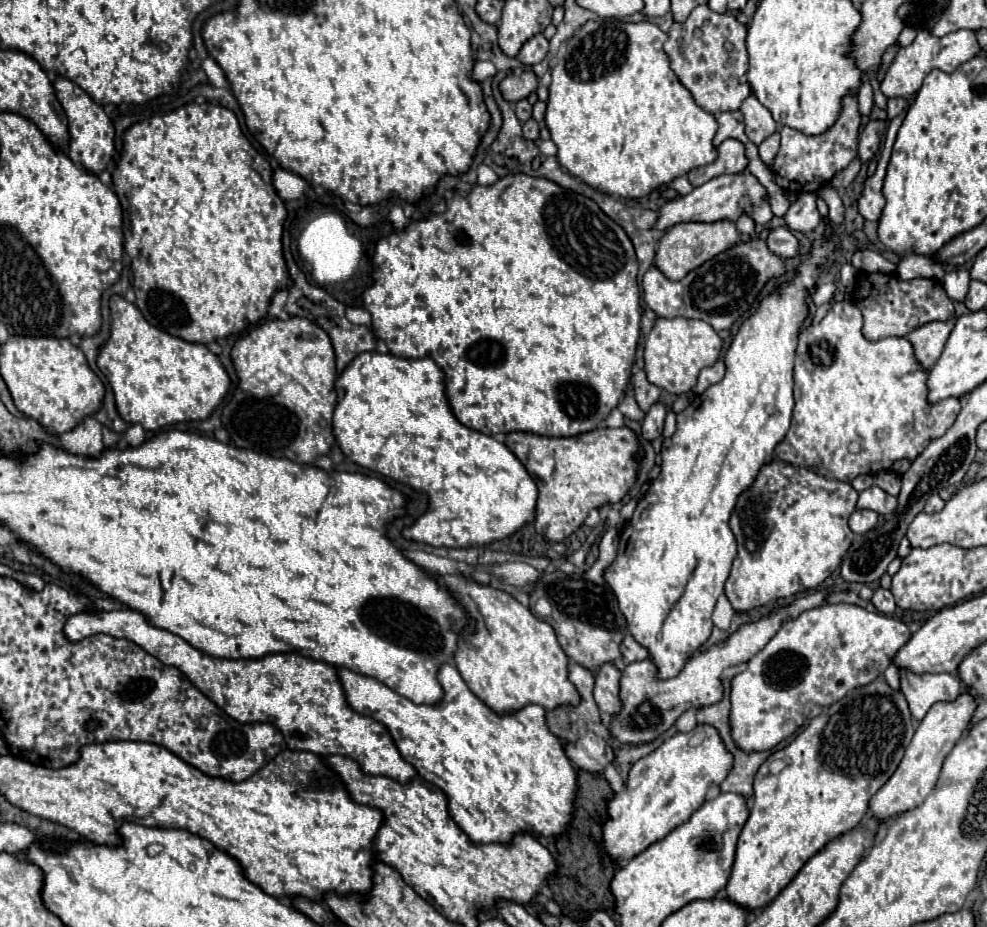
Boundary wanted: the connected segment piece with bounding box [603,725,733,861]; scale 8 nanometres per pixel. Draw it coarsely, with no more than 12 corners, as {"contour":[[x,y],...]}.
{"contour":[[711,725],[639,759],[603,825],[613,861],[685,823],[733,755]]}

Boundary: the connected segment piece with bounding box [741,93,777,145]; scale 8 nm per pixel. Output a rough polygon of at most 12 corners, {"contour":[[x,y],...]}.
{"contour":[[753,93],[741,103],[745,135],[759,145],[777,131]]}

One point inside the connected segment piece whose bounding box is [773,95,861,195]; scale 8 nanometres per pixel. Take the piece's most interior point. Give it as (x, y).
(804, 163)

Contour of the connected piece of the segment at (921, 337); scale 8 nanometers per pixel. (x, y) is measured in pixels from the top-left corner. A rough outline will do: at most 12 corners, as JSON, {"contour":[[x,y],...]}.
{"contour":[[955,317],[913,329],[907,339],[923,367],[937,363]]}

